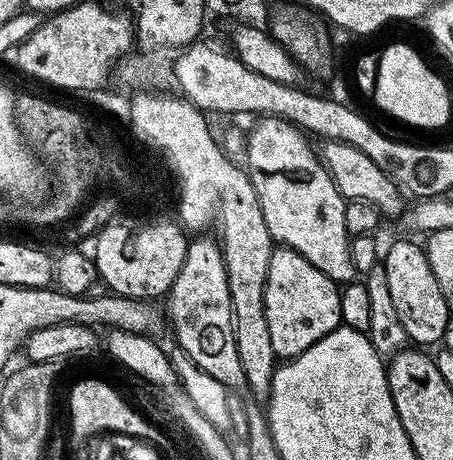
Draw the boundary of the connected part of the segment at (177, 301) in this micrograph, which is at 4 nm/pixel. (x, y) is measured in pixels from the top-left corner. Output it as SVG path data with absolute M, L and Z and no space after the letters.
M208 235L194 237L188 246L184 264L168 293L176 345L205 374L221 383L228 391L244 391L246 374L239 359L236 324L233 323L233 299L225 253L220 243Z

